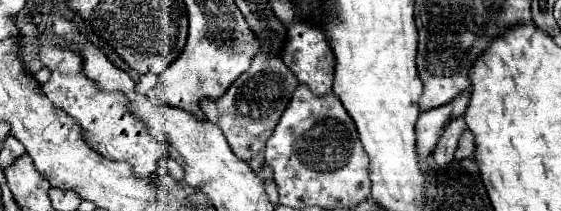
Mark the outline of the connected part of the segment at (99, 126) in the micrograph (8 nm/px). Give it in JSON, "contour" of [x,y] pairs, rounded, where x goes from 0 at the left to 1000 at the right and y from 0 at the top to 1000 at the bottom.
{"contour":[[[75,218],[68,265],[78,313],[89,322],[89,370],[78,398],[78,445],[100,512],[111,512],[146,597],[146,645],[164,711],[175,711],[185,749],[235,777],[246,834],[267,834],[282,796],[282,758],[298,730],[296,673],[285,673],[267,635],[264,597],[228,521],[228,464],[217,436],[185,436],[168,379],[146,351],[146,265],[135,237],[107,218]]]}

